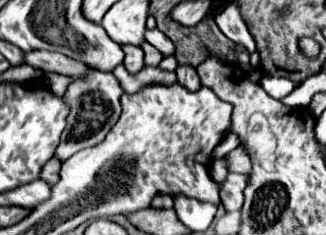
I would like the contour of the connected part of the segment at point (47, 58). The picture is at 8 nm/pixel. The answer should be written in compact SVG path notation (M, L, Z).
M44 50L24 52L24 62L34 68L42 68L44 72L60 72L60 74L78 76L78 82L72 82L66 90L66 100L70 104L70 116L68 116L68 126L62 134L62 142L56 150L56 156L60 160L68 160L76 152L102 142L104 136L108 134L108 130L116 124L120 110L122 110L120 96L124 94L124 90L120 88L118 80L110 72L100 72L100 70L92 72L84 64L80 64L68 56L62 56L60 52L44 52Z

